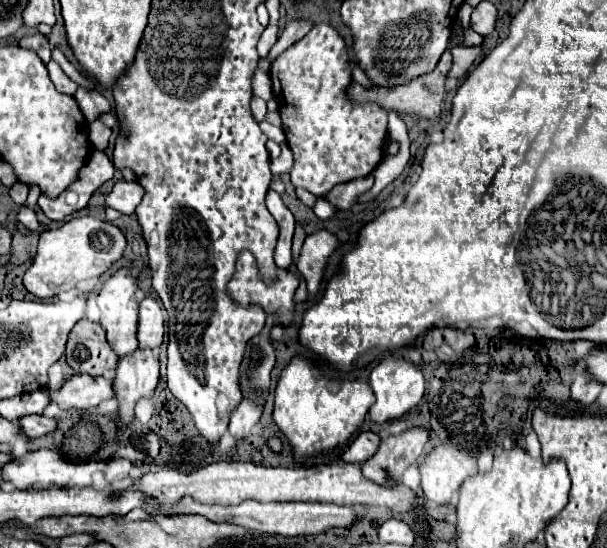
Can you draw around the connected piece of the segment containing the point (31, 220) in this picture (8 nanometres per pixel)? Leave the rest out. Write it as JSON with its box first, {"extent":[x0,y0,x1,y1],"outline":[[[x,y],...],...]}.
{"extent":[16,206,37,230],"outline":[[[22,206],[16,215],[16,219],[30,230],[37,229],[36,213],[26,206]]]}

